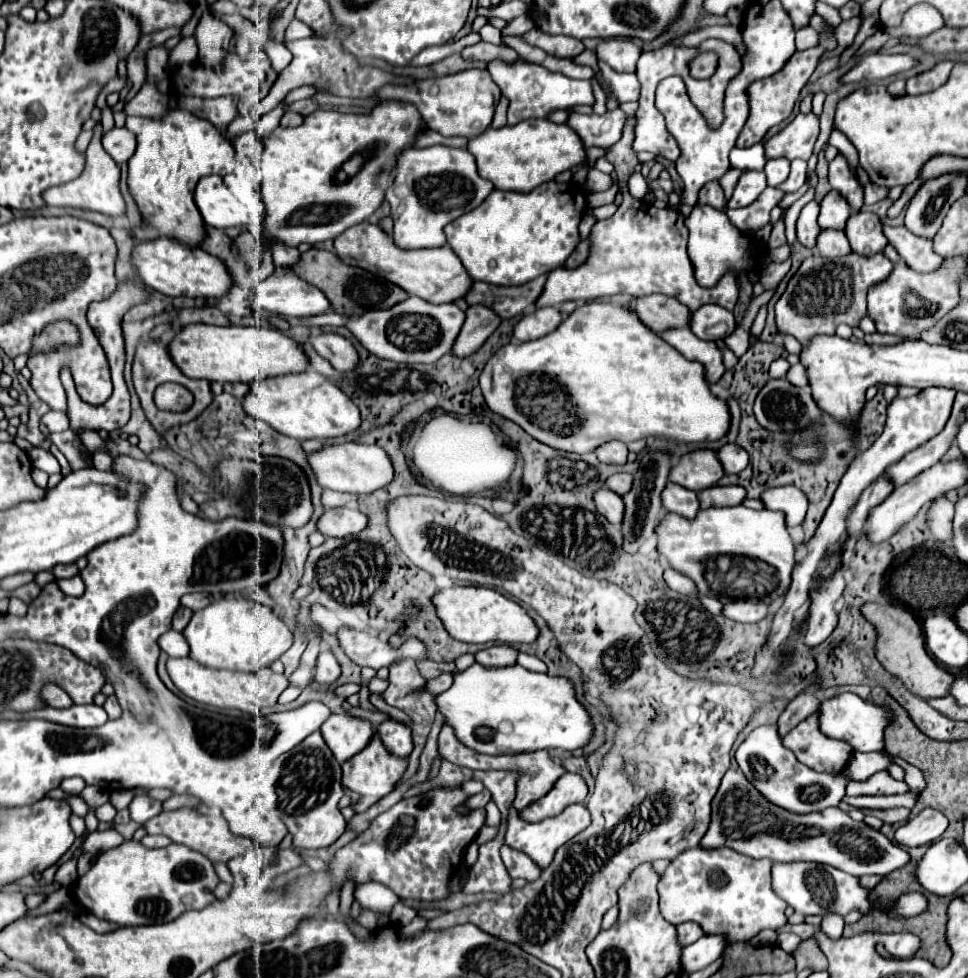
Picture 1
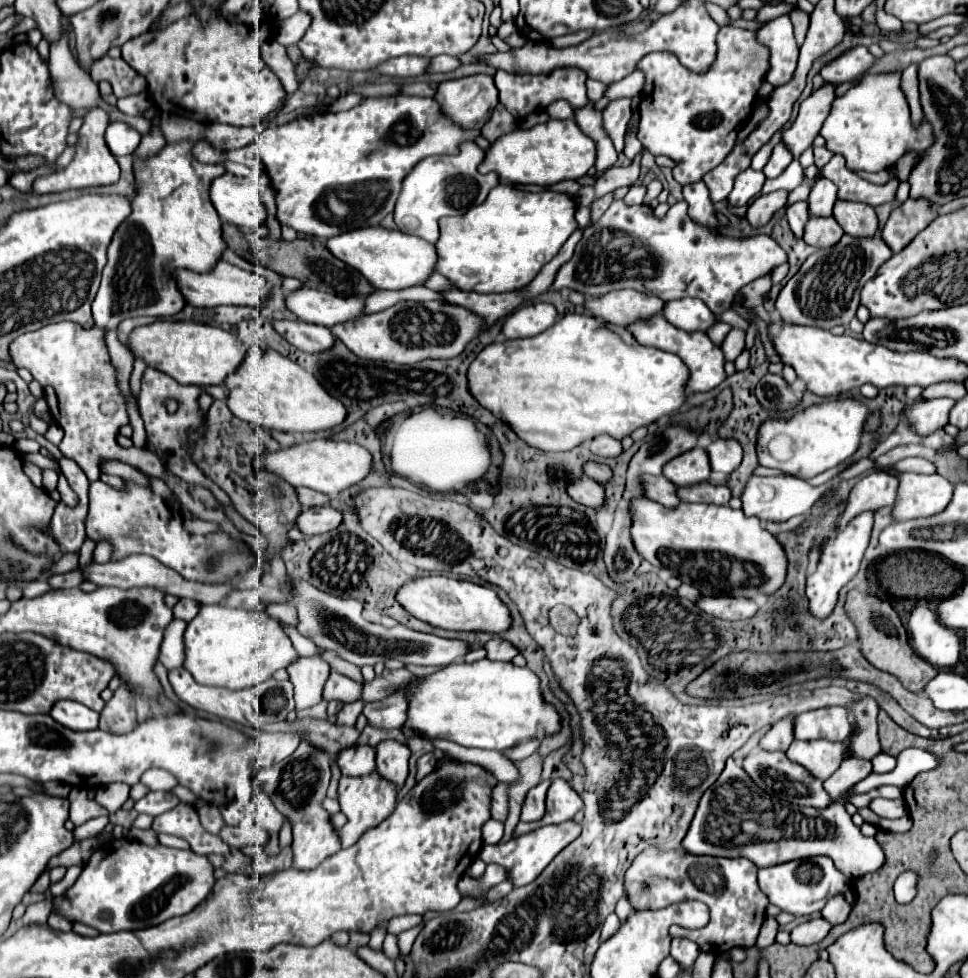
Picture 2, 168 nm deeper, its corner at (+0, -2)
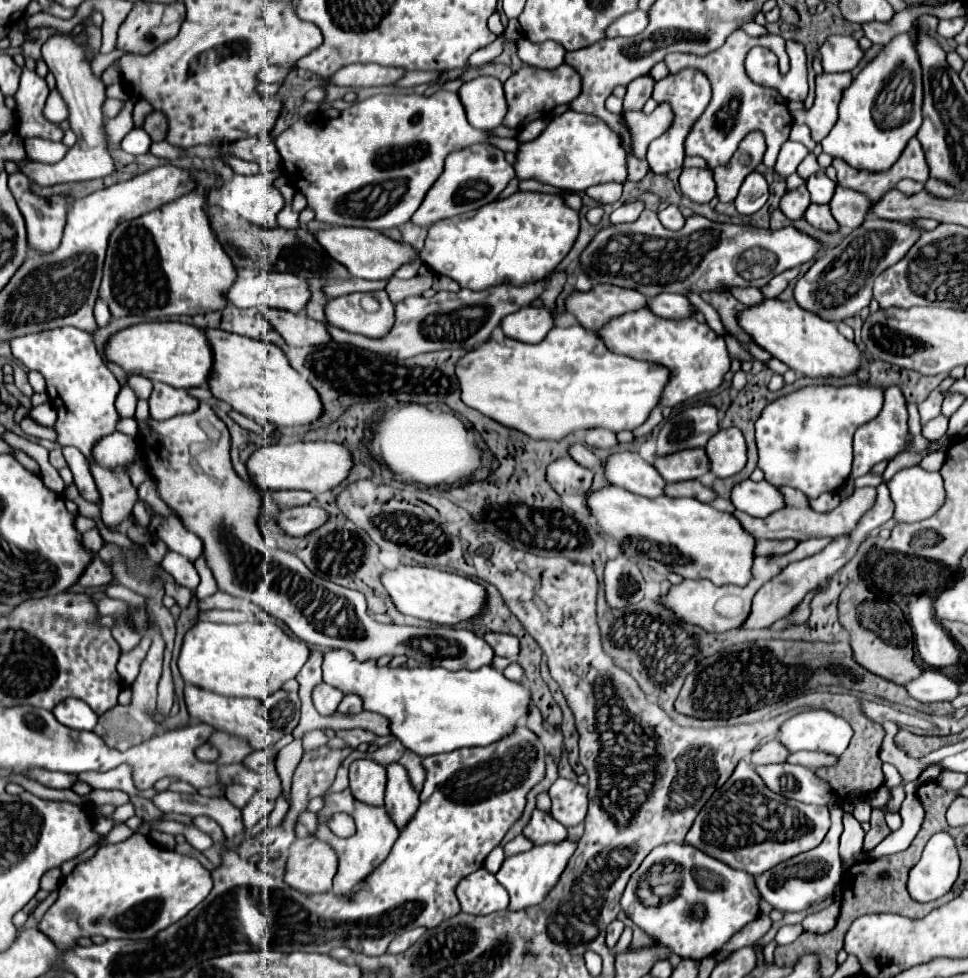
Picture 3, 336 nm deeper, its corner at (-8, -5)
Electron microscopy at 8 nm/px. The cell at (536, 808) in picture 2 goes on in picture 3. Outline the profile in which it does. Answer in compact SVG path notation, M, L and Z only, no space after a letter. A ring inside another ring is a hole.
M536 808L534 814L532 814L530 824L524 828L524 836L534 846L548 844L548 842L558 844L560 840L566 840L566 828L560 822L556 822L550 814Z

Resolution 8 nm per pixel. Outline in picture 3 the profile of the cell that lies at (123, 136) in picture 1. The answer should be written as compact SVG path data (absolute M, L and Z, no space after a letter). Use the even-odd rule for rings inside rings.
M134 128L134 130L132 130L132 132L122 140L120 148L122 148L124 152L128 152L128 154L140 156L140 154L146 154L146 152L150 150L150 144L152 144L150 136L148 136L144 130Z

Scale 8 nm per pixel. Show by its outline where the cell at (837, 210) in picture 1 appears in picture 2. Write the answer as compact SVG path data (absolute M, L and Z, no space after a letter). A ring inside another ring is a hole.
M820 179L808 197L810 213L814 217L832 217L832 209L834 209L836 199L838 199L838 195L836 195L836 187L832 185L832 181Z

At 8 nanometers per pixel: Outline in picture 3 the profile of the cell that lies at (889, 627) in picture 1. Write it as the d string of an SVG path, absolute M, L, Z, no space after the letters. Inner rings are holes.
M850 582L838 600L838 620L850 632L850 646L854 660L862 664L868 672L882 676L894 684L906 684L922 674L914 664L914 634L904 618L904 612L892 600L874 596L864 584Z

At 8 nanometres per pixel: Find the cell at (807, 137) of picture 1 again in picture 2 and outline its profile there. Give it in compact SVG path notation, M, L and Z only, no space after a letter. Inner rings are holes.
M824 85L814 91L808 99L800 103L800 113L792 127L782 133L782 143L790 149L794 159L798 159L808 147L812 147L824 119L828 117L830 105L834 101L834 85Z

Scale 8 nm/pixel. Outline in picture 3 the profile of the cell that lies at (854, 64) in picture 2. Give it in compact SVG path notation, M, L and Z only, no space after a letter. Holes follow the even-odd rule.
M840 34L826 38L818 52L822 58L824 72L848 72L862 58L858 42L852 36L840 36Z

